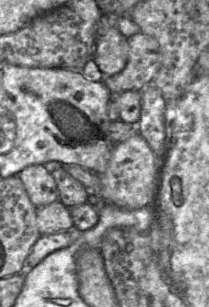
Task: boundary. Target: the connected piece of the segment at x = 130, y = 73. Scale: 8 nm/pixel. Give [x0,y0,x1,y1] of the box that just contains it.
[102,32,160,94]

